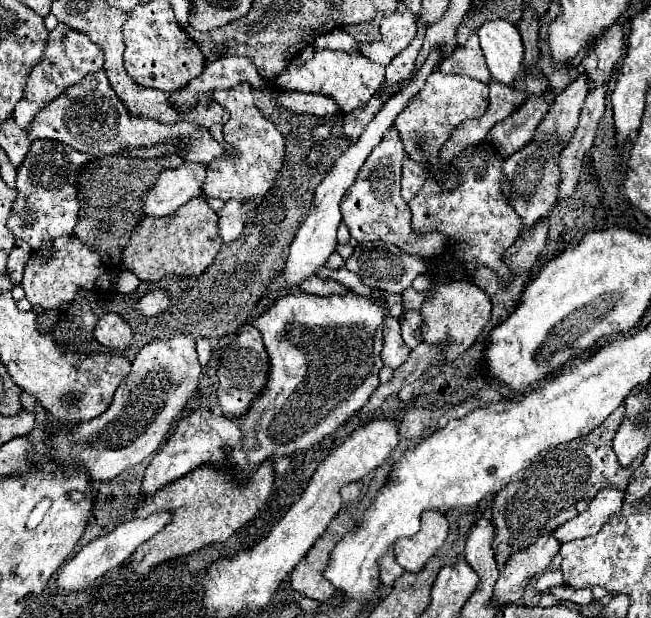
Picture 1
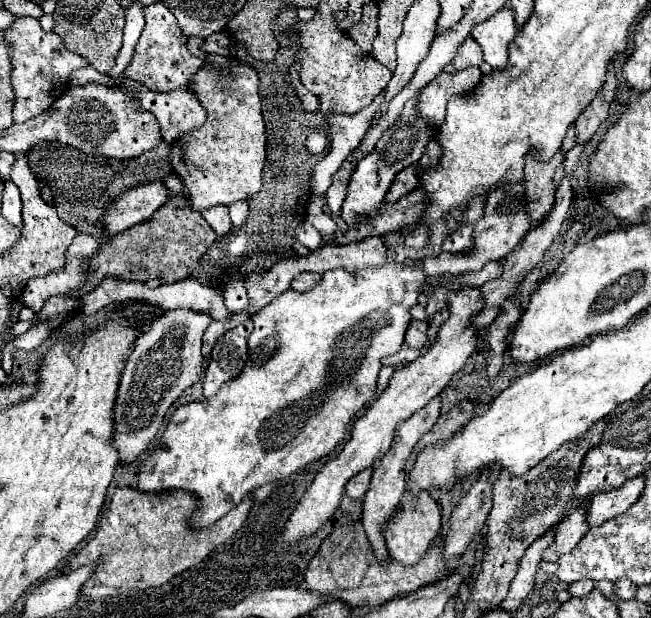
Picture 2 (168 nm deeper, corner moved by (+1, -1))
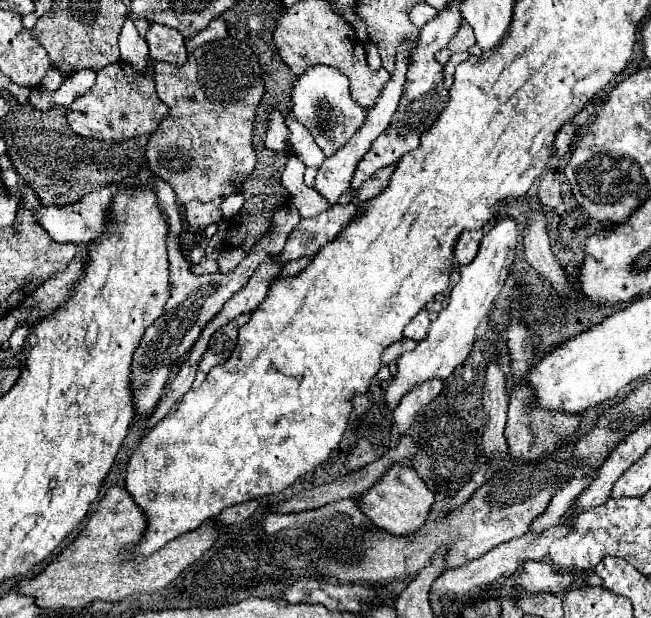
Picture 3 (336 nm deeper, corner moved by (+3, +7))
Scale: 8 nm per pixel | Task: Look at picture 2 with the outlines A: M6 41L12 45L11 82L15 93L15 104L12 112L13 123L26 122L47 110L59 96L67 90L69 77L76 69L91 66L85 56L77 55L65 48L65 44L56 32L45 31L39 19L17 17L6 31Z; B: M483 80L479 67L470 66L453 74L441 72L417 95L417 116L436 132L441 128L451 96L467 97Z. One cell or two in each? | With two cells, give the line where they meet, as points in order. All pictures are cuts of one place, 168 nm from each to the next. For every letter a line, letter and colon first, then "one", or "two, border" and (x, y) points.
A: one
B: one

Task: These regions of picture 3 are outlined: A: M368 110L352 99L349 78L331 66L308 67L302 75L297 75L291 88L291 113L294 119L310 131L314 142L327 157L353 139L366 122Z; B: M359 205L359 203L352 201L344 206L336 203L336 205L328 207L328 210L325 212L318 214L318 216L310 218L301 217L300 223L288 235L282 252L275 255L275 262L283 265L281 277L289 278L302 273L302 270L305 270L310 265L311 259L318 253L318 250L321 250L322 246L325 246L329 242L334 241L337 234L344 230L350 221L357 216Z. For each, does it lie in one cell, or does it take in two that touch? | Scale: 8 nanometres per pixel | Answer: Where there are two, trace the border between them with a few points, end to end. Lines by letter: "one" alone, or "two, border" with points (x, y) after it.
A: one
B: two, border (310, 259), (304, 255), (282, 264)

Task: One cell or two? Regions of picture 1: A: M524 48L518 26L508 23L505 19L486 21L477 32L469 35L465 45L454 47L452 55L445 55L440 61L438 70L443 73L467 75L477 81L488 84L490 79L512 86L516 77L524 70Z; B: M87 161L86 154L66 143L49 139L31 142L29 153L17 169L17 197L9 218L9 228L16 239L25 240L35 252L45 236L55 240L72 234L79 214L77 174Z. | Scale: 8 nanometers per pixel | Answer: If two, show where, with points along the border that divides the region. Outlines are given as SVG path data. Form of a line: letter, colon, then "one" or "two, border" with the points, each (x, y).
A: two, border (476, 32), (475, 34), (478, 37), (480, 48), (492, 77)
B: one

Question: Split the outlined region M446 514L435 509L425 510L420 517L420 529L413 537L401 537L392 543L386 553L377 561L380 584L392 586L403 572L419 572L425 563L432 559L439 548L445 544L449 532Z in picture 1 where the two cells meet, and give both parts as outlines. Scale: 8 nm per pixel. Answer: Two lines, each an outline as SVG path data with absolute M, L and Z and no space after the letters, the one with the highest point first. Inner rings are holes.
M425 510L420 517L419 531L413 537L401 537L392 543L397 564L404 572L419 572L445 544L449 526L444 512Z
M389 548L386 553L377 561L379 567L380 584L392 586L393 582L399 578L404 572L404 569L397 564L394 557L394 549Z

